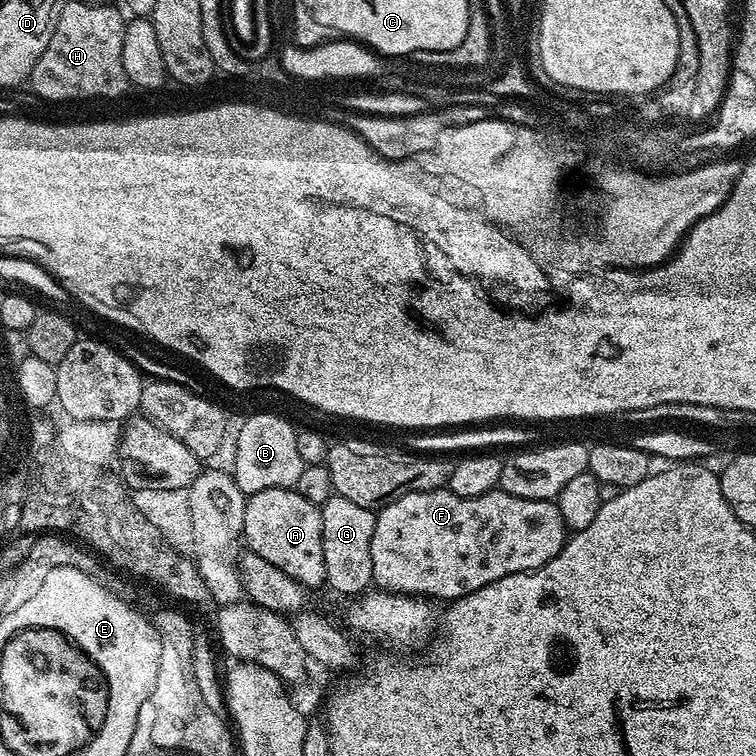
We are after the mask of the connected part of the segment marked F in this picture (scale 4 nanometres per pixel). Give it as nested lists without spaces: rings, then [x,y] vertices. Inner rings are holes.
[[[447,487],[411,492],[391,500],[376,512],[374,538],[370,538],[372,578],[375,587],[386,592],[451,602],[474,590],[482,590],[482,586],[490,582],[498,582],[498,578],[533,572],[564,549],[569,535],[560,507],[551,500],[527,500],[503,490],[493,490],[474,498],[462,498],[449,492]]]

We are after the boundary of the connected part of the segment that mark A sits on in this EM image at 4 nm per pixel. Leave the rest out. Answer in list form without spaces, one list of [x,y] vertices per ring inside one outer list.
[[[271,488],[244,501],[243,543],[266,562],[278,566],[290,578],[309,590],[321,587],[326,578],[326,558],[322,554],[322,518],[317,505],[306,502],[291,488]]]

